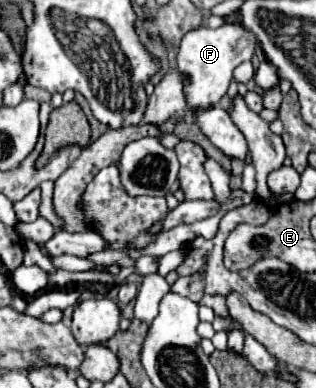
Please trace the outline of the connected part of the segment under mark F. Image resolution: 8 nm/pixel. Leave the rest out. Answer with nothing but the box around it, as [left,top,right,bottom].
[176,23,258,111]

